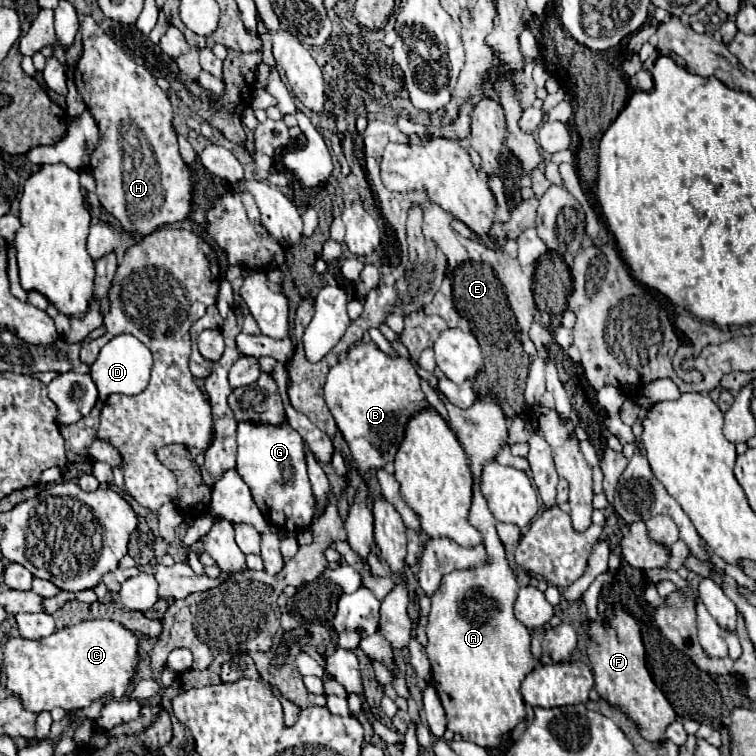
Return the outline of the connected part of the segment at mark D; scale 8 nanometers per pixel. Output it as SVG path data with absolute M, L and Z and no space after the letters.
M118 335L102 347L96 363L90 369L90 375L98 387L100 401L106 401L112 393L122 393L122 395L142 393L148 387L150 369L152 369L150 349L132 335Z

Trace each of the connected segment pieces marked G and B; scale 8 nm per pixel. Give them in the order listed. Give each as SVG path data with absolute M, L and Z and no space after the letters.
M238 423L238 473L250 487L252 497L264 519L278 525L282 531L300 533L312 521L316 511L308 481L304 441L288 423L274 427L270 423Z
M364 341L352 345L330 369L324 385L324 397L352 457L358 461L360 470L366 473L365 477L371 469L394 461L394 455L402 445L402 435L406 433L406 423L424 409L430 409L420 387L420 377L410 359L402 355L388 355L374 343Z

